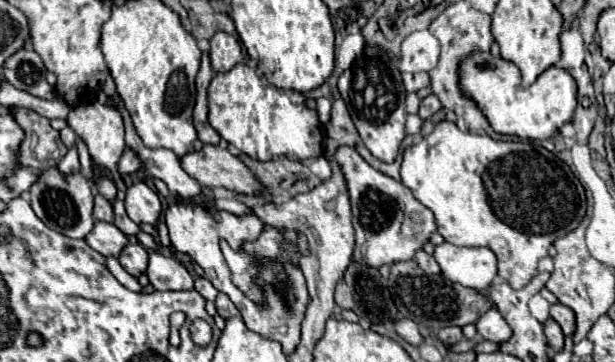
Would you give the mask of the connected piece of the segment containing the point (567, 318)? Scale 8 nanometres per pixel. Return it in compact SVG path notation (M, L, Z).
M554 304L550 308L550 316L562 326L566 336L570 336L570 338L574 336L574 332L576 332L576 316L574 316L574 312L570 308L566 308L562 304Z

